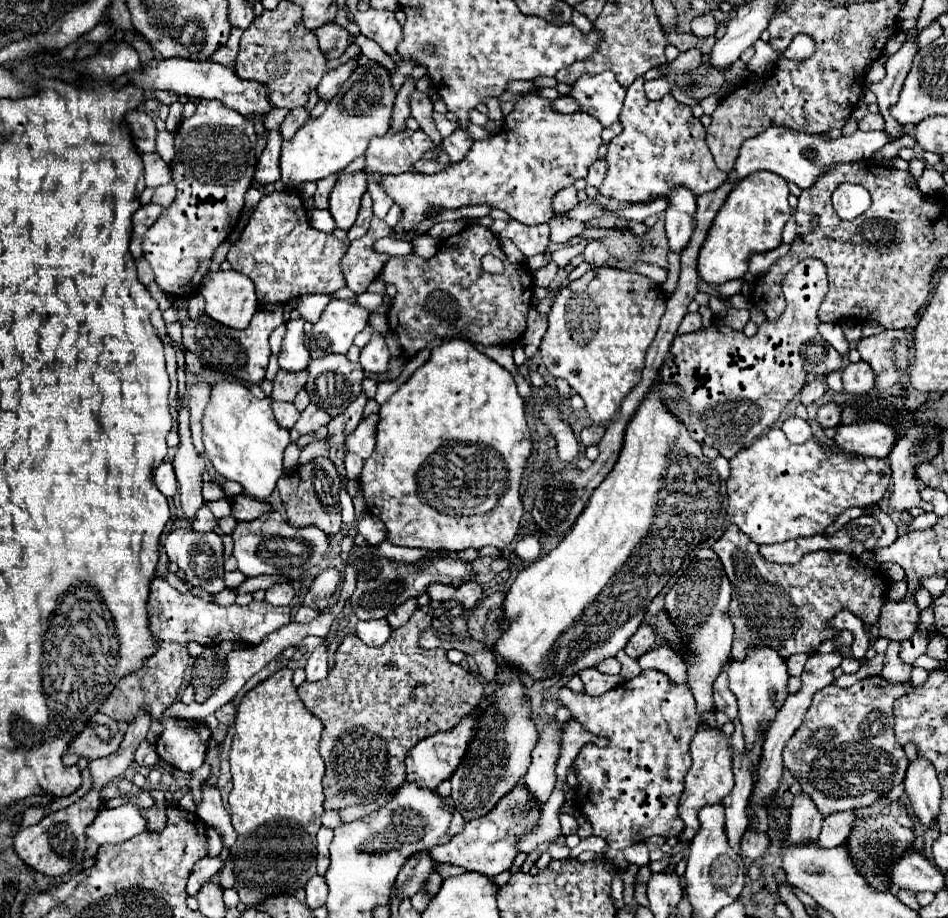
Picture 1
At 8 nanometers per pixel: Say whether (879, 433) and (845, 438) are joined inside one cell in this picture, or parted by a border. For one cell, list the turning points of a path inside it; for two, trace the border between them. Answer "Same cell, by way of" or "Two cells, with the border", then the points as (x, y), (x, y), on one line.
Same cell, by way of (862, 437)

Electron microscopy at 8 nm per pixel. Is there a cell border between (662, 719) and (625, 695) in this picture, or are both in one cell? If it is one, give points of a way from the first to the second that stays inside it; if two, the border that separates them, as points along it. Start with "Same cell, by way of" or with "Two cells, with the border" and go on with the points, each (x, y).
Same cell, by way of (648, 721)

